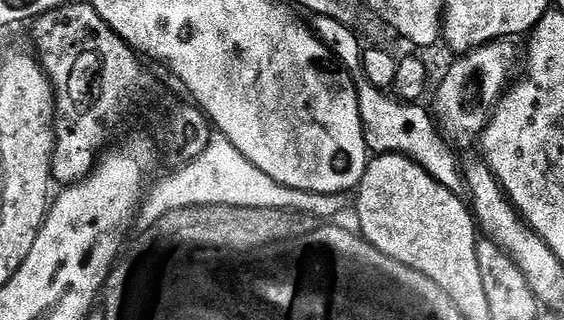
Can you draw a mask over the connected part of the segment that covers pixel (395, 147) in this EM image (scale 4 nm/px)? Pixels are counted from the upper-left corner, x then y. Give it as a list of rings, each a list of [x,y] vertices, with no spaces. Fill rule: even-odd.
[[[364,77],[357,78],[356,96],[358,97],[358,113],[362,117],[362,129],[366,137],[369,152],[377,156],[400,154],[416,162],[422,170],[448,189],[450,193],[461,197],[467,196],[468,185],[462,178],[462,163],[456,160],[453,144],[444,137],[433,112],[426,106],[415,107],[412,101],[391,99],[389,92],[382,88],[372,87]]]

